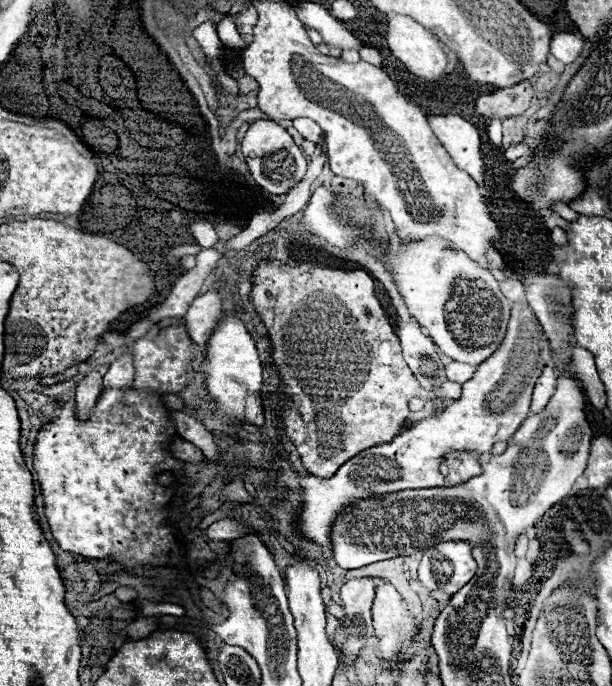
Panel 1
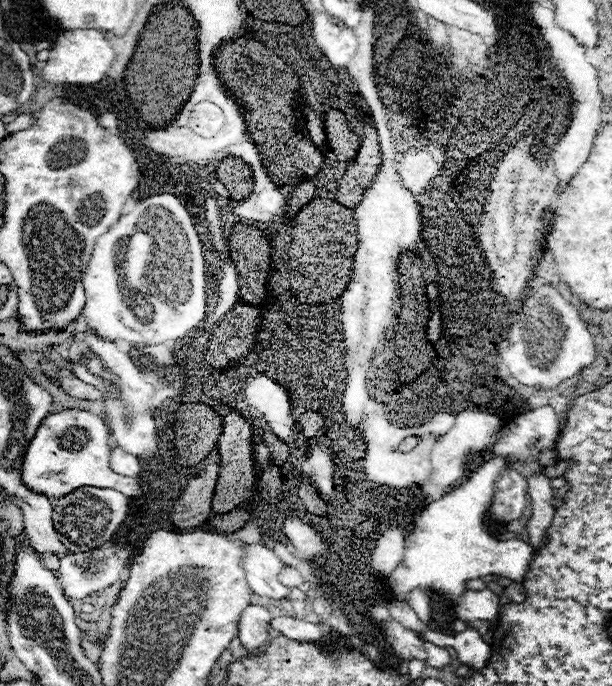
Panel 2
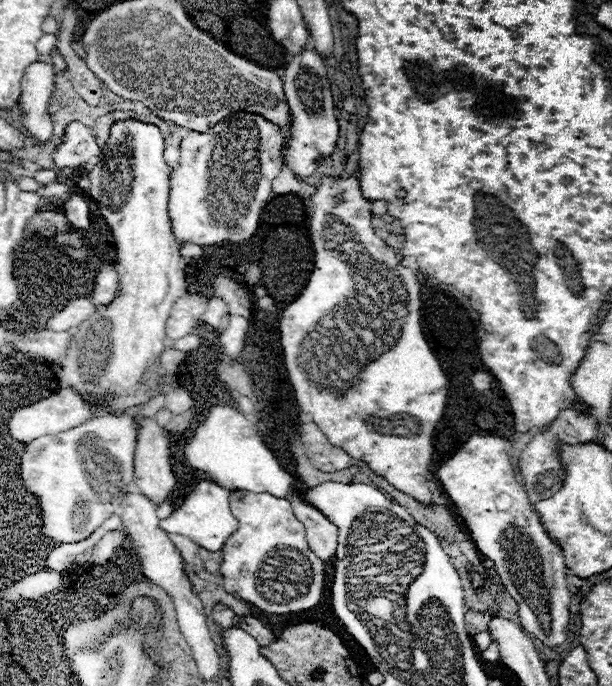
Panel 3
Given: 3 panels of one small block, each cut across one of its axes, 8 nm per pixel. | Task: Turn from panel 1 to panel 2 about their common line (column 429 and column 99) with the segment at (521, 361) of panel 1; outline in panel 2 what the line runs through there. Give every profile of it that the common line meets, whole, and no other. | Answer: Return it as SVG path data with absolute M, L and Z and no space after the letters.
M62 410L42 420L38 432L26 448L22 484L26 484L32 492L56 500L82 486L112 488L126 496L138 496L142 492L137 477L122 476L110 470L110 444L104 420L80 410Z

